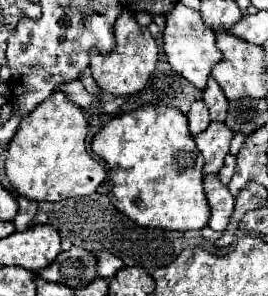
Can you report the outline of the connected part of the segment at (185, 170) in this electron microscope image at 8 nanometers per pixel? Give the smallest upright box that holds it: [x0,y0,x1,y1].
[92,105,210,231]

